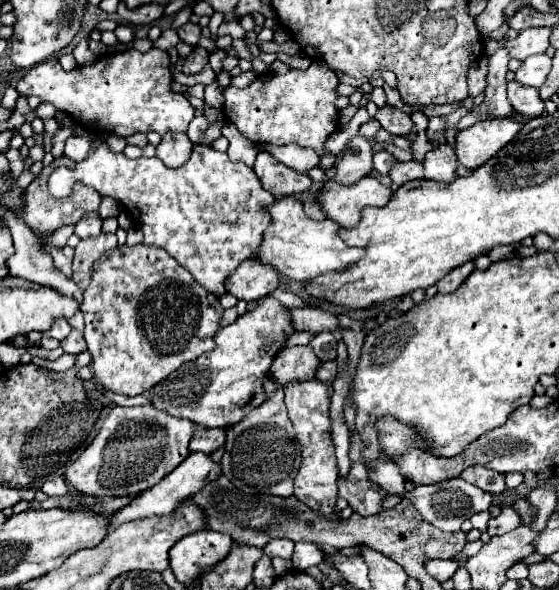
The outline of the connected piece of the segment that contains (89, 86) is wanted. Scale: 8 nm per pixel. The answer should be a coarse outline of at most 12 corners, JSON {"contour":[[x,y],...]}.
{"contour":[[125,50],[17,84],[93,134],[187,132],[169,54]]}

